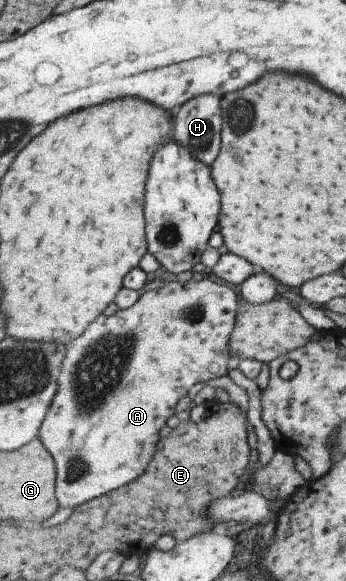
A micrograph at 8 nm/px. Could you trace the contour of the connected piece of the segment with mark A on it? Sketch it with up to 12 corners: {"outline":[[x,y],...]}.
{"outline":[[176,280],[68,342],[60,508],[146,474],[242,298]]}

